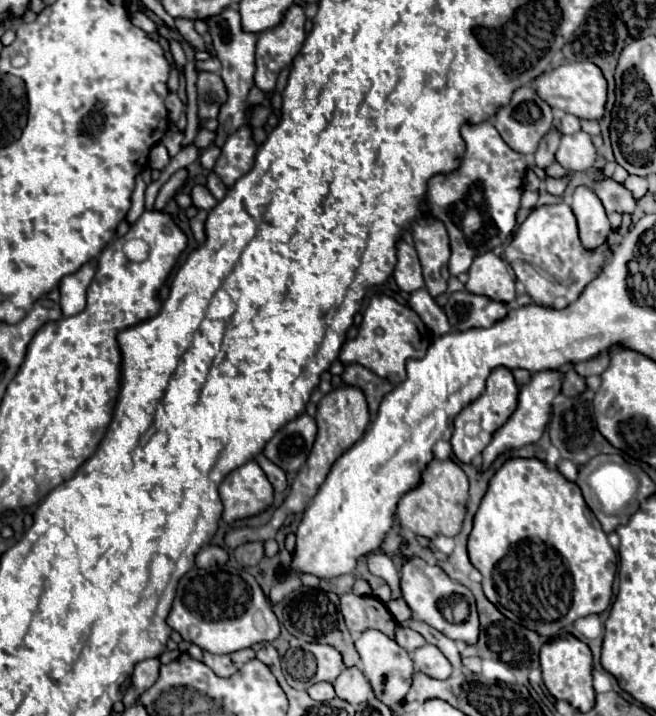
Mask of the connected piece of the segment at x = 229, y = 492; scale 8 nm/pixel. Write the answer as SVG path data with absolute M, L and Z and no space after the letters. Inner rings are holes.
M249 461L223 479L223 483L219 485L219 497L223 501L223 521L233 523L267 509L273 503L273 485L267 481L263 469L255 461Z

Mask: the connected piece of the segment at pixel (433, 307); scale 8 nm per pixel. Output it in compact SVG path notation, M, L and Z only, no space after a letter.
M417 289L417 291L413 291L411 297L409 297L409 305L411 305L411 309L421 317L421 321L433 331L435 337L451 331L451 325L449 325L445 313L443 313L441 307L435 303L435 299L427 293L427 289Z

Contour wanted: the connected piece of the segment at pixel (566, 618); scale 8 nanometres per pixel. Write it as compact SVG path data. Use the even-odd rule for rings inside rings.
M511 457L507 459L497 471L495 475L491 477L489 481L489 487L481 499L481 505L479 505L479 511L475 513L475 519L473 519L473 531L469 533L469 539L467 539L467 551L469 551L469 559L471 563L481 571L483 575L483 591L487 595L487 599L511 621L531 629L531 631L537 631L539 635L545 635L545 637L555 637L559 635L561 629L565 629L567 625L571 625L575 619L579 617L587 617L587 615L593 615L593 613L603 613L609 603L611 603L611 593L613 593L613 579L615 579L615 571L617 571L617 553L615 549L609 545L607 541L607 533L603 531L601 523L597 521L595 513L587 507L583 495L581 495L581 489L577 483L565 479L557 469L549 469L541 459L521 459L521 457ZM561 565L569 571L571 579L559 579L557 577L557 571L561 571Z

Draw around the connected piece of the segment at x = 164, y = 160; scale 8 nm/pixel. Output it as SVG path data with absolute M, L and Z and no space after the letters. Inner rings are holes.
M157 143L153 149L151 149L151 153L149 153L149 167L151 169L163 169L167 163L169 163L169 153L167 153L167 149L165 149L165 145L161 145L161 143Z

